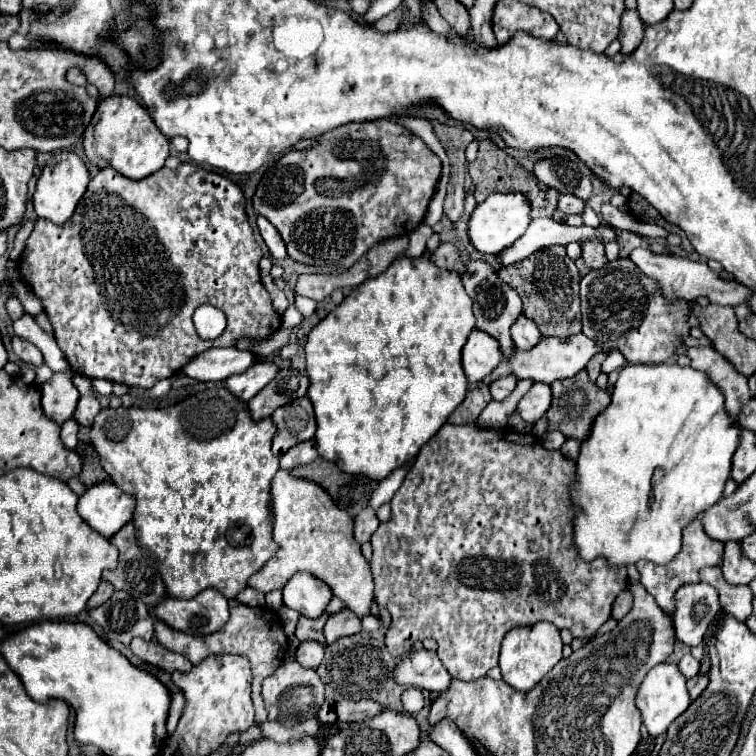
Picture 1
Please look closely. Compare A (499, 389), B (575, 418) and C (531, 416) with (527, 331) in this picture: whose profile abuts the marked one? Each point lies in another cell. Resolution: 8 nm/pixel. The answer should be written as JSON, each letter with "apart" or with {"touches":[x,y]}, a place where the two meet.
{"A":"apart","B":"apart","C":"apart"}

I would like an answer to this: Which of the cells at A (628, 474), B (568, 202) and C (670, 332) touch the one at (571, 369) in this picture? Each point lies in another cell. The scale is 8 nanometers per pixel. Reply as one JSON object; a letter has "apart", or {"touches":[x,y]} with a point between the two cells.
{"A":"apart","B":"apart","C":{"touches":[592,340]}}

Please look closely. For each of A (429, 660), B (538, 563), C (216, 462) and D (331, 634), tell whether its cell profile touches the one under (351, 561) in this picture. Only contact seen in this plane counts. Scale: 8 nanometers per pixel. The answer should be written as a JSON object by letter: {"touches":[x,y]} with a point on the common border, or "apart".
{"A":"apart","B":{"touches":[372,579]},"C":{"touches":[272,530]},"D":{"touches":[354,612]}}

